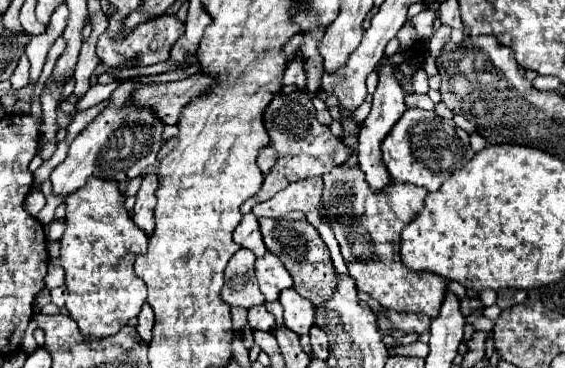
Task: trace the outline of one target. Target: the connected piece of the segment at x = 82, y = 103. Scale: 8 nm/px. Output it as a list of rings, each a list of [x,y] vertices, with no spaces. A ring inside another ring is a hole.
[[[117,80],[105,85],[97,83],[91,86],[84,97],[77,102],[76,111],[70,115],[71,118],[83,110],[107,100],[120,83],[121,81]]]

